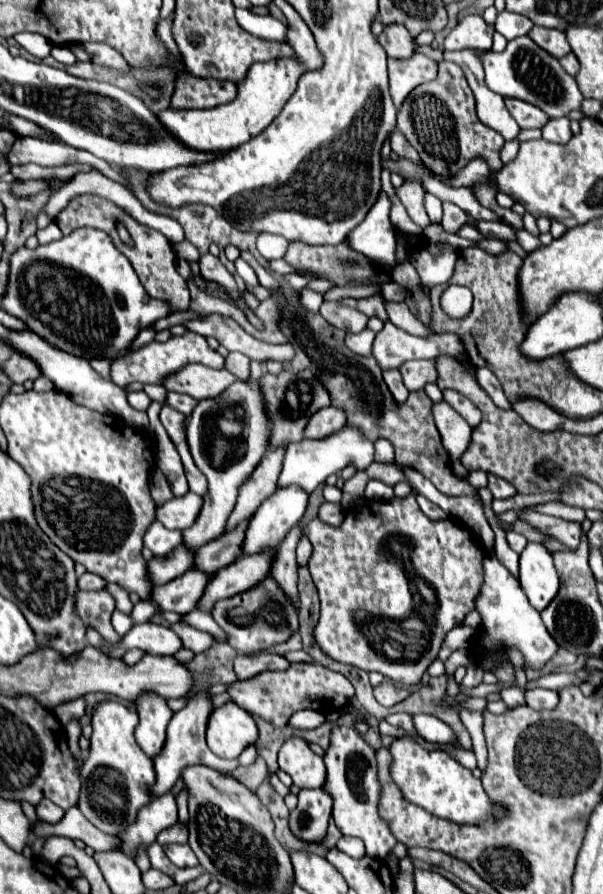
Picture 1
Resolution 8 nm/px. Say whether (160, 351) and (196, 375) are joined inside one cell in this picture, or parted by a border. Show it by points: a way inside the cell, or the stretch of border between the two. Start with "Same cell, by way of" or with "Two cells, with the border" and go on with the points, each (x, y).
Two cells, with the border (164, 385), (169, 377), (175, 376), (180, 370), (187, 369), (189, 365), (196, 365), (198, 363), (208, 366), (209, 369), (225, 369)

